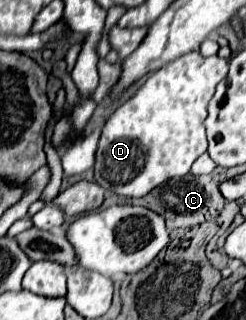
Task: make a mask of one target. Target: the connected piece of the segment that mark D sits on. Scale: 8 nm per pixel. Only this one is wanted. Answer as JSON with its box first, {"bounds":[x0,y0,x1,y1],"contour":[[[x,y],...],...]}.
{"bounds":[95,51,229,197],"contour":[[[191,51],[149,75],[145,83],[137,89],[137,93],[125,103],[121,103],[107,119],[97,147],[95,181],[105,191],[115,191],[125,197],[143,197],[167,179],[187,175],[193,161],[207,151],[207,135],[203,127],[207,119],[207,103],[215,95],[215,87],[221,79],[225,79],[227,71],[229,59],[223,59],[219,55],[203,57],[199,51]]]}

